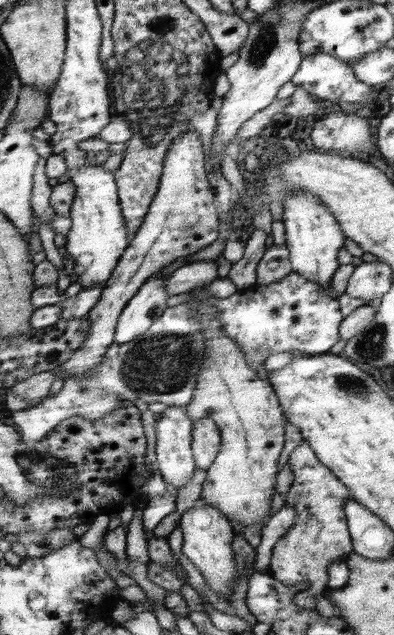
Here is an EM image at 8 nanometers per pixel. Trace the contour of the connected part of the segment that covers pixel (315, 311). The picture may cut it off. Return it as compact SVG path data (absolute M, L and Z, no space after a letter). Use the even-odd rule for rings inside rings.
M291 272L287 277L269 285L253 284L251 287L237 290L227 298L211 298L210 303L218 309L218 320L227 337L234 338L235 343L245 353L246 361L255 369L264 365L265 360L273 353L329 354L331 347L341 338L341 325L344 314L341 305L335 298L322 292L317 282L306 280L300 273Z

